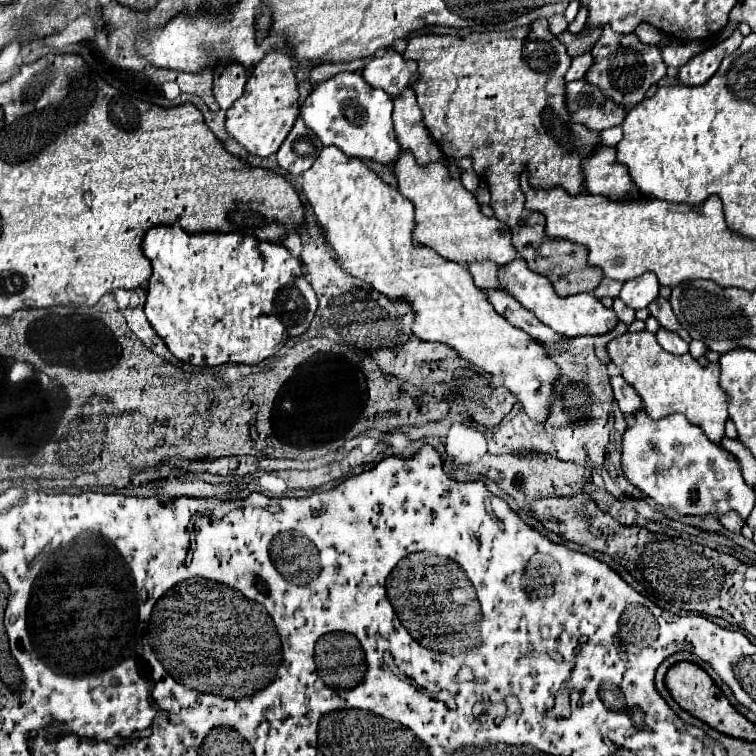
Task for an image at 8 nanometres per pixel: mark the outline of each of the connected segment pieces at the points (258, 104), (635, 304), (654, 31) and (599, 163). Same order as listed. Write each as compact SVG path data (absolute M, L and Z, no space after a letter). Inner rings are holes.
M274 50L274 54L266 54L266 58L254 66L242 98L238 98L236 104L226 112L228 136L234 138L250 154L260 158L278 152L298 116L296 84L298 80L292 70L292 58L286 54L286 50Z
M646 272L634 280L628 280L624 282L622 290L620 290L620 300L628 306L628 308L634 308L634 310L640 310L640 308L646 308L656 296L658 296L658 280L654 274Z
M646 22L638 24L634 34L640 36L640 40L644 40L646 44L654 44L654 46L658 46L658 42L662 40L662 32L658 28L654 28L652 24L646 24Z
M596 146L586 158L582 158L582 176L584 188L590 194L612 198L622 198L626 190L640 194L638 188L630 182L626 166L616 162L616 150L608 146Z

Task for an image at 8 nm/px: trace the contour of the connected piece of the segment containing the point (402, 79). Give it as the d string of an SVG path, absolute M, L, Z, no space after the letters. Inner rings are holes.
M388 48L384 50L384 56L374 56L366 62L362 68L364 80L372 88L382 88L390 96L398 94L398 90L404 90L414 82L416 74L416 62L404 60L396 50Z

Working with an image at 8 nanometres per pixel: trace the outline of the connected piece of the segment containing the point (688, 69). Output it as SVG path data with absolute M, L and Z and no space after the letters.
M734 30L730 38L726 38L724 42L718 42L716 46L708 48L706 52L690 58L684 66L680 66L678 82L684 86L702 86L716 74L724 56L732 54L740 44L742 44L742 34L738 30Z

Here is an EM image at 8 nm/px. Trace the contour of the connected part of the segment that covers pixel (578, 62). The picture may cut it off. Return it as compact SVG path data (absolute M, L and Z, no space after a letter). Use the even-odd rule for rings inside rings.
M582 54L582 56L572 58L572 64L570 64L570 68L568 68L566 76L564 76L564 78L566 78L566 82L580 80L580 78L586 74L586 70L590 68L590 62L592 62L590 54Z

